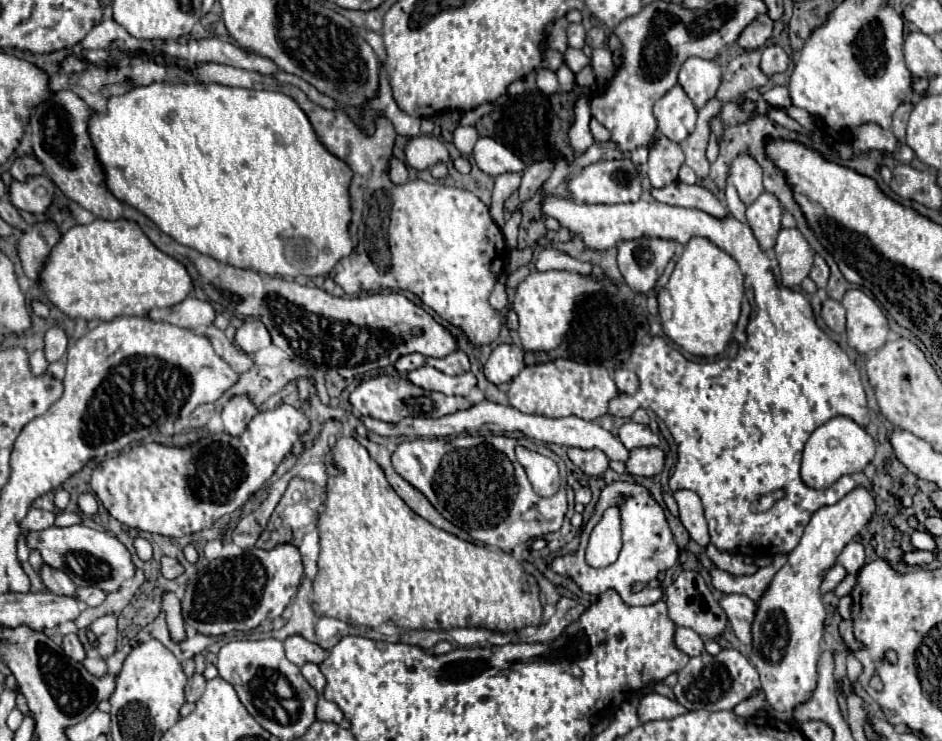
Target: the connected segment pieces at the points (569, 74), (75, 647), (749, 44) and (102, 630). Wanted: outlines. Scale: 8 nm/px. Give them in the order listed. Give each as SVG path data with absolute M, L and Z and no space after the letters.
M563 63L559 69L557 69L557 77L559 77L559 85L561 85L561 91L569 91L575 83L575 77L573 77L573 71Z
M69 633L69 635L63 637L63 651L65 651L73 661L77 661L77 663L83 663L85 657L87 657L85 647L83 647L83 643L79 641L77 633Z
M759 15L755 21L751 21L745 31L739 35L737 43L743 49L759 49L767 43L767 39L773 33L773 19L769 15Z
M113 613L103 615L97 621L93 621L89 627L97 635L97 647L95 647L95 651L101 657L113 655L115 641L117 641L117 617Z

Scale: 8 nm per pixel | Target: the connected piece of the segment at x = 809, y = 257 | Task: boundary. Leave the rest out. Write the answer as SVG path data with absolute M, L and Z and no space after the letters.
M781 229L775 245L785 287L801 285L813 267L813 249L799 229Z

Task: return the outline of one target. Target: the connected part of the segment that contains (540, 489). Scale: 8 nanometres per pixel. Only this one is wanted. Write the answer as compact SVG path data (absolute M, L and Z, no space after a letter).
M517 447L517 461L525 467L535 493L551 497L559 489L559 471L553 459L525 447Z

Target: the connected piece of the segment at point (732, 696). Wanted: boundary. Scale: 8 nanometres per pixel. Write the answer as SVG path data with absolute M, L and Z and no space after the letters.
M723 649L719 655L703 655L691 657L691 661L677 673L677 683L673 687L675 699L687 711L707 709L707 711L723 711L733 709L739 701L747 699L751 693L761 689L757 669L735 649Z

